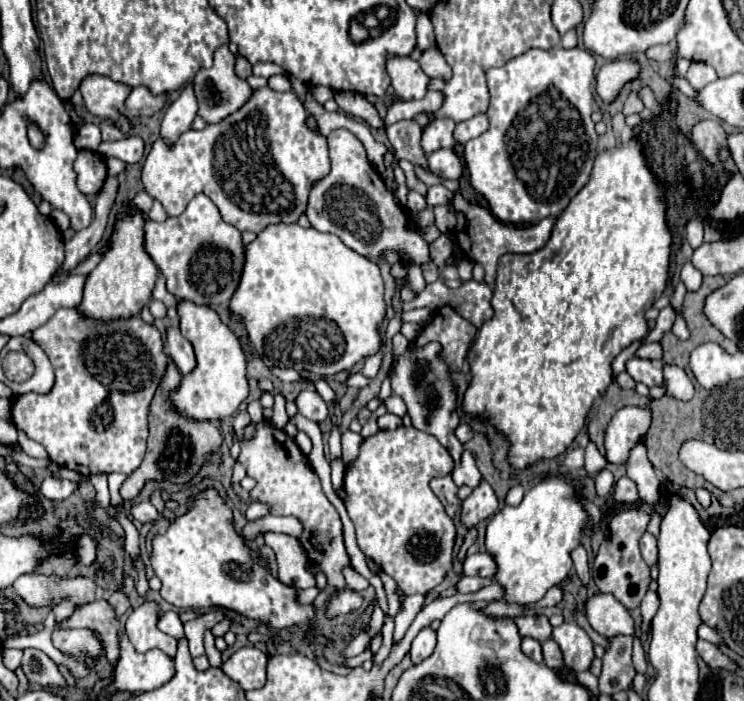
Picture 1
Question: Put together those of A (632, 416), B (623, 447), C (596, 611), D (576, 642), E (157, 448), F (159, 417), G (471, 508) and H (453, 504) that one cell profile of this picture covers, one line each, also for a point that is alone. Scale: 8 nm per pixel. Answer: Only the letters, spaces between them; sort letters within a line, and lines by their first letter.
A B
C
D
E F
G
H

